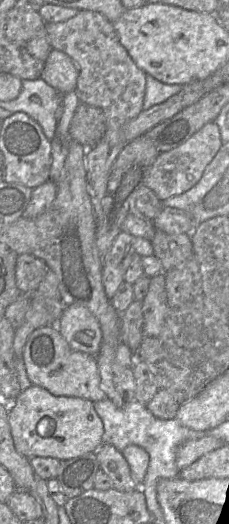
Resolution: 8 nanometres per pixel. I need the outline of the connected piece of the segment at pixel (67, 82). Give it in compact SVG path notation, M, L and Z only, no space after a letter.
M52 49L40 78L61 94L66 94L76 90L78 73L76 63L67 54Z

